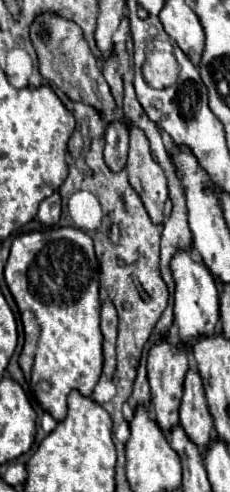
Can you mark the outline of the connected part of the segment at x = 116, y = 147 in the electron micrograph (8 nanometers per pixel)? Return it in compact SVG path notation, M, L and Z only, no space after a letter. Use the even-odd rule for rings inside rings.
M108 124L104 162L112 172L120 172L126 166L128 154L128 130L122 124Z

